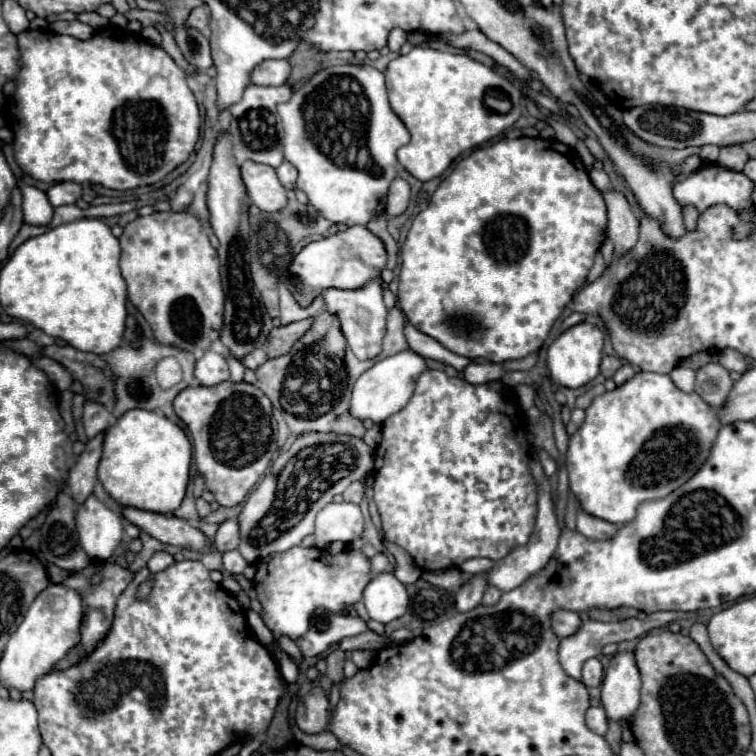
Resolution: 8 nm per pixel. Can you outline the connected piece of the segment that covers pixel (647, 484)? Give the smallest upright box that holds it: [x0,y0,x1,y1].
[569,373,721,525]

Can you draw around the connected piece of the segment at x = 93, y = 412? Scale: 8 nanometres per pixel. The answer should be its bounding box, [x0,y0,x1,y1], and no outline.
[83,401,111,439]

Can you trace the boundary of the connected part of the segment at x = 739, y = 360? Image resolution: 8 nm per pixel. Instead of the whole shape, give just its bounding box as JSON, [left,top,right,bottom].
[719,349,747,373]

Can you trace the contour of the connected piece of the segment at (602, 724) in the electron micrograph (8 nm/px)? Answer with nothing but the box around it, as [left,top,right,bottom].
[585,707,609,737]

